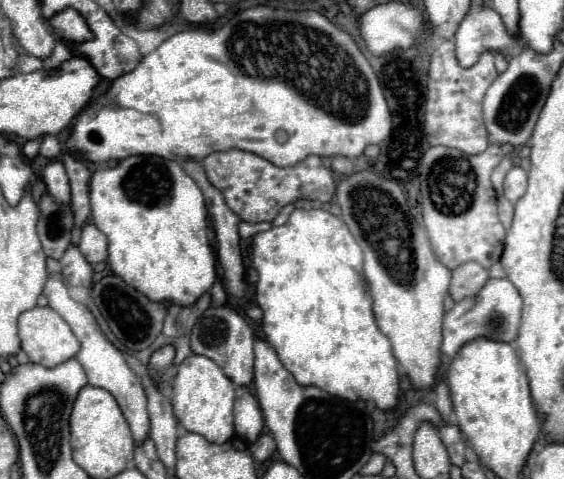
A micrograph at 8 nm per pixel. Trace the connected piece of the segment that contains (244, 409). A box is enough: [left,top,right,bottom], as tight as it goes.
[234,387,264,443]

